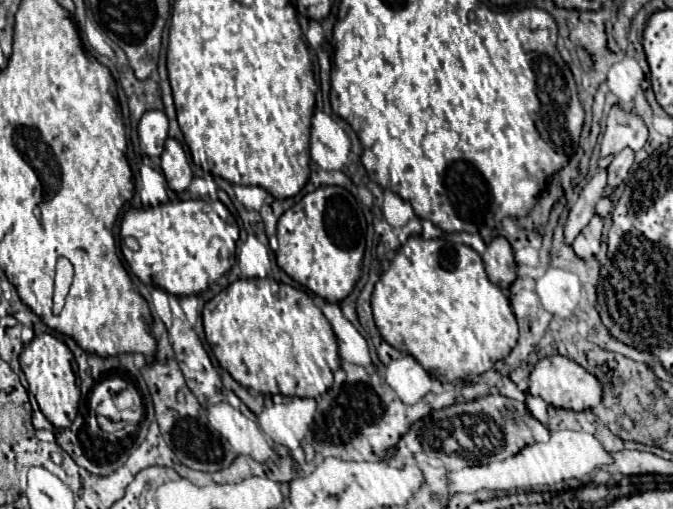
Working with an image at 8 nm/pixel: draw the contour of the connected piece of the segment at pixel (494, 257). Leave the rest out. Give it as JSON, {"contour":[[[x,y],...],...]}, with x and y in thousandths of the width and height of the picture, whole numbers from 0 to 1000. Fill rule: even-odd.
{"contour":[[[738,466],[724,481],[724,493],[718,501],[718,521],[727,540],[727,552],[744,568],[756,568],[768,544],[762,489],[759,489],[756,473],[747,466]]]}

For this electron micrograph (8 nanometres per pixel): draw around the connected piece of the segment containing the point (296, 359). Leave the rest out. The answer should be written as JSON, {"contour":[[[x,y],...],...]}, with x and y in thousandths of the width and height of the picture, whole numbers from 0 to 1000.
{"contour":[[[364,548],[364,552],[349,552],[343,556],[337,568],[331,568],[322,583],[316,583],[305,603],[302,603],[302,642],[305,658],[308,658],[308,674],[314,678],[314,690],[316,697],[322,701],[325,717],[331,725],[337,725],[343,733],[343,741],[367,760],[367,764],[376,764],[382,772],[391,772],[391,776],[409,776],[409,772],[418,772],[418,776],[426,776],[426,780],[474,780],[477,772],[483,772],[495,754],[495,733],[504,725],[507,717],[507,705],[504,705],[504,690],[501,690],[501,662],[489,639],[489,631],[483,627],[483,619],[477,615],[477,607],[465,595],[462,583],[456,583],[450,572],[432,564],[432,560],[421,560],[421,556],[406,556],[400,548]]]}

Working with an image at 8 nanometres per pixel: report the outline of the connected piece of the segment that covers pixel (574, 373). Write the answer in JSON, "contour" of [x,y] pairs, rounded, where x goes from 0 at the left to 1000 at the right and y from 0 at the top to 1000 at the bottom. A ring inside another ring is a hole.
{"contour":[[[822,697],[822,701],[798,709],[798,717],[786,741],[786,772],[810,784],[813,792],[819,792],[825,800],[869,807],[869,804],[887,800],[893,792],[896,760],[890,752],[890,745],[884,737],[878,737],[872,725],[866,725],[860,713],[854,713],[837,697]]]}

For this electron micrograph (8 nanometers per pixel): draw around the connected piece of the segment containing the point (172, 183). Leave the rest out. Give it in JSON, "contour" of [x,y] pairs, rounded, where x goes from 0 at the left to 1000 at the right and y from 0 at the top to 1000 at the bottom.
{"contour":[[[248,273],[248,281],[245,281],[245,297],[239,305],[239,332],[242,332],[242,344],[251,360],[251,367],[260,379],[275,375],[287,352],[278,305],[275,305],[269,281],[260,273]]]}

